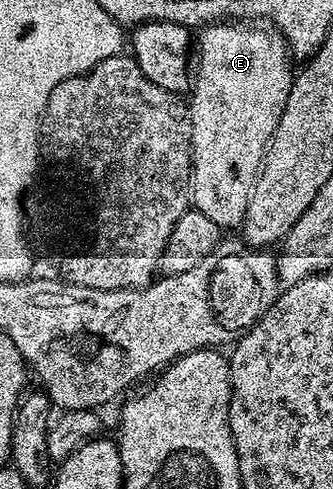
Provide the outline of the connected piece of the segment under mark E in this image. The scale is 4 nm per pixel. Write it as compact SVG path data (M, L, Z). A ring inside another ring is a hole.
M210 22L201 29L202 32L196 36L196 56L198 52L198 77L193 77L192 91L189 93L190 104L188 100L188 135L190 138L190 194L192 204L197 211L208 214L212 222L216 222L219 229L226 228L237 229L242 223L244 214L248 210L248 198L254 189L254 180L258 176L258 169L262 167L262 158L266 154L266 145L269 144L276 126L280 122L280 114L284 114L284 106L288 102L288 94L292 83L292 71L290 72L290 63L292 57L286 47L286 42L282 38L281 32L266 28L254 28L250 22L226 22L230 24L214 24Z

